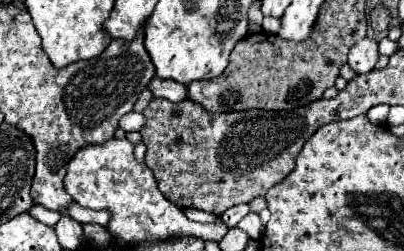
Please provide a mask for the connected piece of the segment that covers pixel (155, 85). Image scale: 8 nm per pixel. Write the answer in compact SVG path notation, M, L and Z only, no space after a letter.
M153 78L147 86L155 98L165 98L169 102L181 102L187 98L187 88L179 86L179 82L171 82L171 80L161 80L161 78Z

